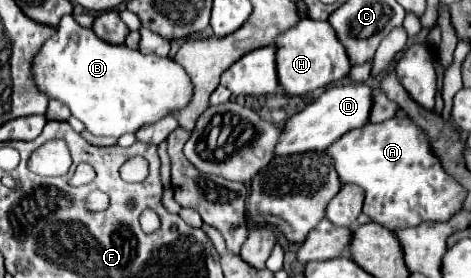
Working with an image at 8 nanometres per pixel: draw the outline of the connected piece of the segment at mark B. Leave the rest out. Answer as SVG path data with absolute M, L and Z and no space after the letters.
M63 16L55 34L41 46L31 66L31 80L49 100L59 100L71 110L71 116L81 120L91 134L119 138L125 132L135 132L143 124L151 124L167 116L167 112L183 108L191 98L191 82L185 70L171 58L143 56L127 46L115 46L97 38L91 28L79 26L73 16Z

